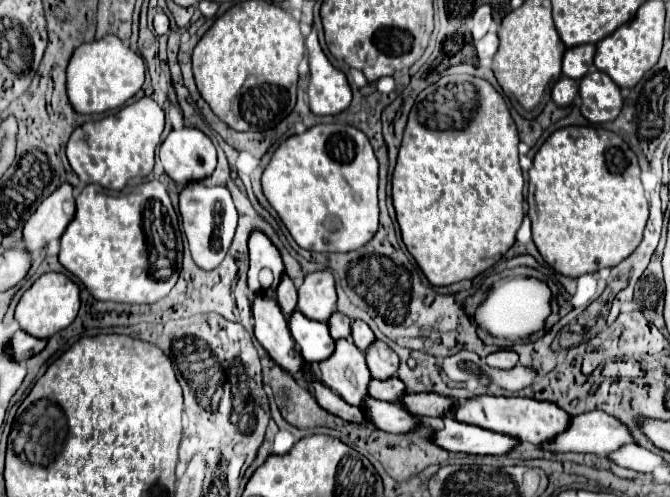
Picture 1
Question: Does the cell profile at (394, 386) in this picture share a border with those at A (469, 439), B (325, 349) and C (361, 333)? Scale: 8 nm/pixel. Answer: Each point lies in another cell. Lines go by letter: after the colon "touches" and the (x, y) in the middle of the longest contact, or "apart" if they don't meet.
A: apart
B: apart
C: apart

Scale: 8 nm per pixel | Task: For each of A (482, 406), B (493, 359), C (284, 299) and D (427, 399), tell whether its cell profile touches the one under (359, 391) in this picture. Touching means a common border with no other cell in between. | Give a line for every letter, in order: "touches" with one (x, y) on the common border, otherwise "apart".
A: apart
B: apart
C: apart
D: apart

